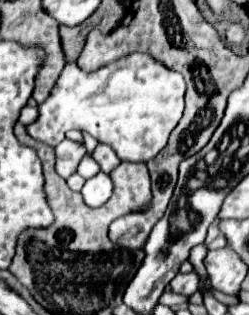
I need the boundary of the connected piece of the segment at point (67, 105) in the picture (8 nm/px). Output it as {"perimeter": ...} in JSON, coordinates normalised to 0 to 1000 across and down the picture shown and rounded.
{"perimeter":[[[530,168],[386,232],[337,232],[305,200],[265,200],[209,295],[153,333],[153,378],[104,397],[129,441],[225,467],[265,416],[353,416],[410,454],[434,454],[490,511],[602,511],[627,498],[683,416],[715,397],[739,352],[739,251],[667,219],[602,175]]]}

